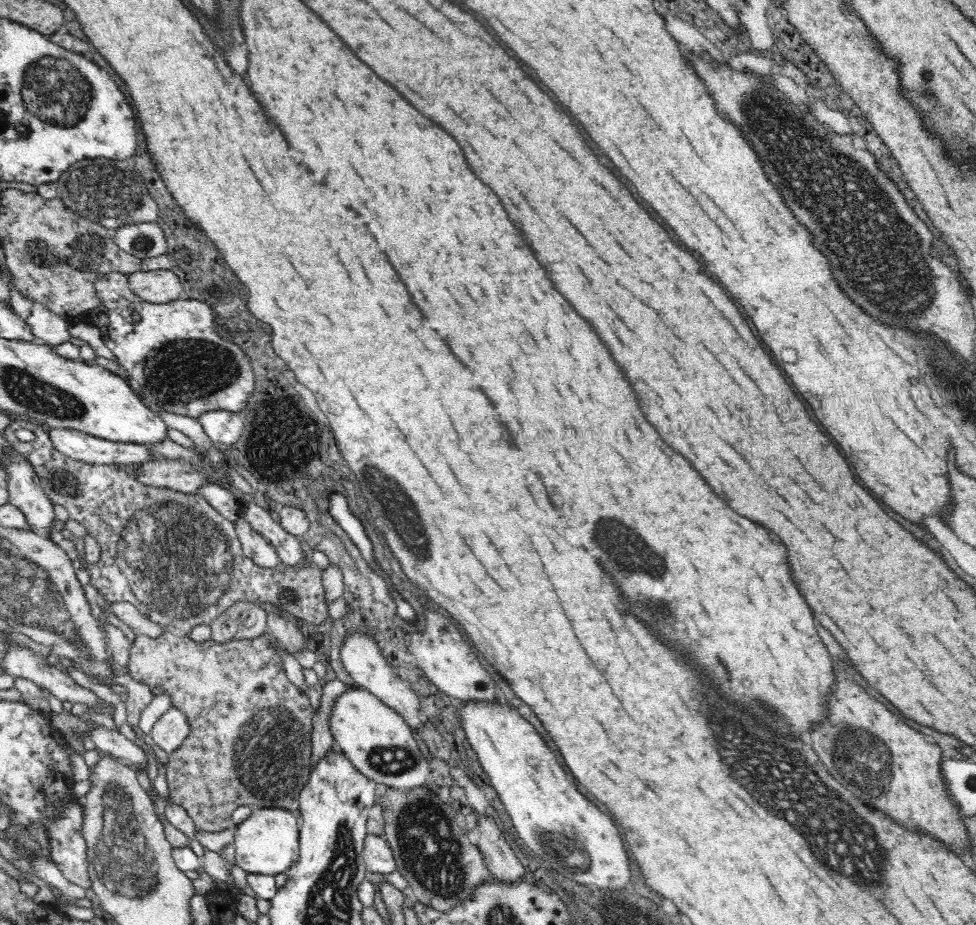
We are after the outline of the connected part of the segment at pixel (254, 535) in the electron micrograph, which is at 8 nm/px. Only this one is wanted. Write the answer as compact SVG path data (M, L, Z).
M241 516L236 518L235 534L241 542L243 553L256 566L269 569L280 564L281 560L274 545L258 531L254 531Z

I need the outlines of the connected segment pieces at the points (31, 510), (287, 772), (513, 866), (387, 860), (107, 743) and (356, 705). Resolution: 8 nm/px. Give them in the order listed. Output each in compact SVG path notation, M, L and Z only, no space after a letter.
M12 448L7 456L7 463L3 466L3 470L9 494L8 502L24 511L28 525L31 527L29 531L34 531L34 533L38 533L40 536L50 538L51 525L56 519L52 507L53 502L50 500L50 497L46 495L46 491L42 489L40 476L36 475L32 464L28 462L24 455Z
M173 631L163 632L158 638L136 634L134 642L131 643L128 664L130 676L150 687L160 686L163 694L167 694L171 699L171 706L186 714L188 725L192 729L190 736L182 742L182 746L168 755L166 779L171 802L184 807L198 829L206 832L222 832L222 830L232 827L234 825L231 817L232 812L240 805L250 805L254 808L284 808L291 811L299 808L298 796L300 796L304 784L308 782L313 766L313 754L311 753L313 710L308 695L289 681L282 662L282 655L278 653L278 645L274 643L274 640L275 638L267 631L251 639L243 638L227 643L218 643L211 638L198 643L192 640L189 635Z
M486 813L477 814L477 827L480 830L477 846L493 878L504 883L513 883L524 877L526 869L512 852L494 818Z
M367 834L363 844L362 857L368 871L383 875L396 872L396 861L384 836Z
M100 725L90 732L90 737L96 744L96 749L132 765L140 773L147 772L149 760L146 752L138 744L123 736L120 731L108 730Z
M348 686L334 702L330 731L336 748L350 763L380 788L413 789L430 780L428 760L422 754L410 726L396 710L364 688Z

